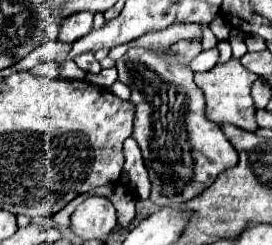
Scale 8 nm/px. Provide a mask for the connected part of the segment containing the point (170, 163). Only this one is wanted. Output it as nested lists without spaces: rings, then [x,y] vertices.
[[[198,39],[174,43],[172,51],[182,55],[178,63],[170,63],[156,51],[130,49],[122,61],[116,63],[118,79],[130,87],[130,101],[136,103],[134,139],[142,149],[146,169],[150,173],[150,199],[160,207],[198,197],[224,169],[238,163],[234,145],[226,139],[220,125],[206,117],[204,93],[192,81],[194,73],[184,65],[184,61],[198,55],[200,49],[202,45]]]

